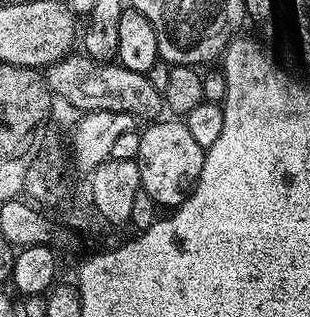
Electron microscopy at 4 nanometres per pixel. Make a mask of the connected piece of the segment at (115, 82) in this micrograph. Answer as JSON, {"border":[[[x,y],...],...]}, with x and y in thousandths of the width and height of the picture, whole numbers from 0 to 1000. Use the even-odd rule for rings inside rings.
{"border":[[[226,174],[155,208],[152,252],[174,309],[197,315],[200,306],[216,328],[261,344],[248,350],[265,360],[371,350],[406,356],[432,375],[458,369],[458,385],[481,388],[526,344],[523,284],[494,265],[494,252],[465,230],[403,218],[387,199],[316,199],[271,174]]]}

